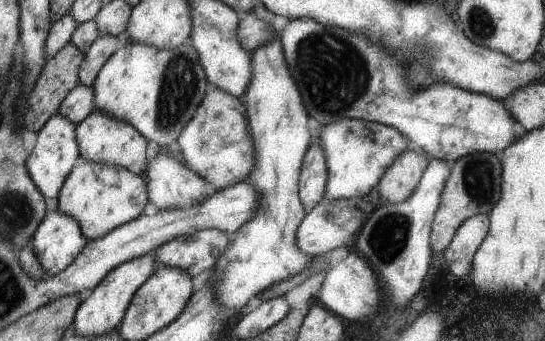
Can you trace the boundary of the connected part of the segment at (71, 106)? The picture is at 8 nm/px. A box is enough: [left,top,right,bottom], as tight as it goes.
[58,85,94,126]

